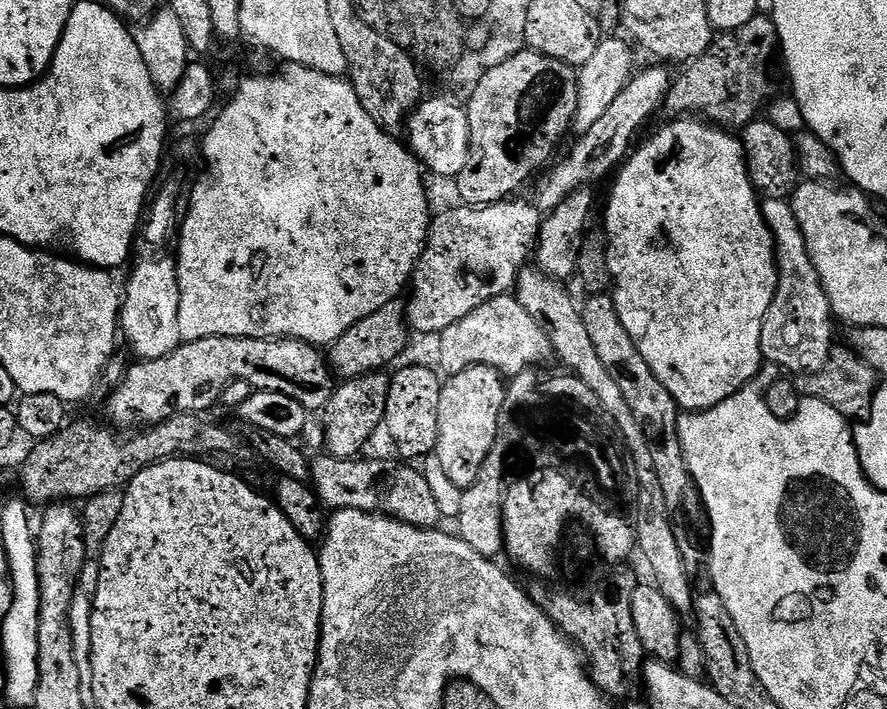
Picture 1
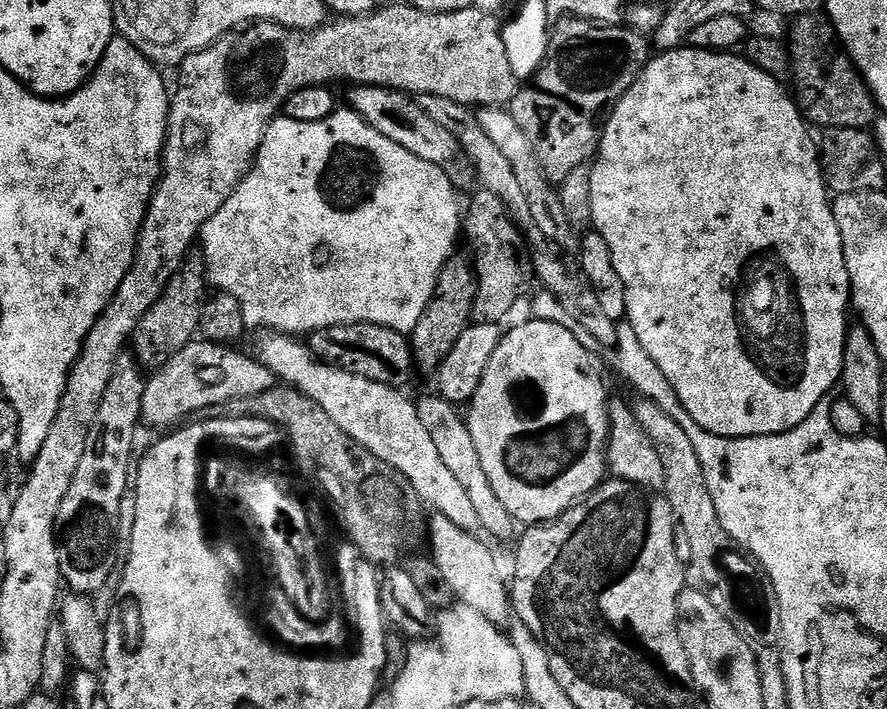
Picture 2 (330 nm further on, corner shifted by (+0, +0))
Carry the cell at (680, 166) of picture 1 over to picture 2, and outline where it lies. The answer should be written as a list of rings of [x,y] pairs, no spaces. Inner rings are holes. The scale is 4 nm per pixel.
[[[681,46],[671,50],[664,50],[656,55],[660,56],[654,57],[655,55],[653,55],[651,59],[645,63],[643,70],[640,71],[640,76],[630,86],[628,93],[617,102],[616,107],[612,109],[610,115],[607,117],[606,123],[603,125],[602,135],[599,137],[598,147],[594,153],[594,163],[591,165],[591,223],[594,225],[595,231],[599,232],[600,237],[602,237],[606,242],[606,246],[610,246],[610,258],[614,262],[614,270],[618,270],[618,278],[622,278],[622,286],[624,287],[624,293],[626,294],[627,323],[631,324],[643,349],[646,350],[646,354],[650,354],[650,358],[658,366],[658,370],[662,370],[662,374],[666,374],[666,382],[670,382],[674,394],[682,402],[682,406],[690,414],[690,418],[694,418],[694,422],[698,422],[698,426],[702,426],[702,430],[706,430],[715,436],[725,436],[727,440],[741,440],[742,438],[750,438],[751,436],[777,436],[783,432],[789,432],[790,430],[797,428],[798,425],[800,425],[801,422],[816,409],[818,402],[829,395],[827,392],[830,391],[835,384],[837,387],[838,381],[841,379],[844,370],[843,340],[848,337],[849,325],[845,323],[837,326],[837,340],[829,342],[828,352],[817,351],[815,355],[813,355],[812,363],[808,365],[806,372],[807,375],[810,374],[816,376],[816,388],[812,384],[796,384],[793,388],[783,388],[780,384],[771,384],[771,382],[764,377],[767,375],[765,375],[762,369],[758,366],[748,364],[747,357],[740,352],[740,341],[736,340],[736,324],[732,324],[733,305],[730,289],[732,289],[732,276],[736,276],[736,268],[740,268],[740,260],[744,260],[744,256],[748,256],[748,252],[756,252],[758,248],[774,246],[775,248],[780,248],[780,253],[784,256],[784,260],[788,260],[788,268],[792,268],[792,272],[796,272],[796,280],[800,283],[800,296],[804,296],[804,305],[806,305],[807,313],[813,316],[813,318],[820,318],[820,316],[840,316],[844,311],[849,311],[850,289],[852,283],[850,282],[848,271],[846,270],[846,258],[844,257],[844,251],[842,250],[842,234],[838,230],[836,216],[832,213],[832,200],[830,199],[828,185],[824,183],[824,171],[820,169],[820,153],[818,151],[817,141],[815,139],[812,141],[811,138],[808,137],[808,131],[810,131],[809,125],[806,123],[805,117],[802,115],[797,101],[790,95],[789,89],[787,92],[787,90],[784,89],[785,85],[781,83],[781,81],[774,79],[769,72],[763,72],[758,65],[753,64],[751,60],[745,58],[743,55],[729,54],[727,52],[707,52],[701,48],[693,48],[691,46]]]

